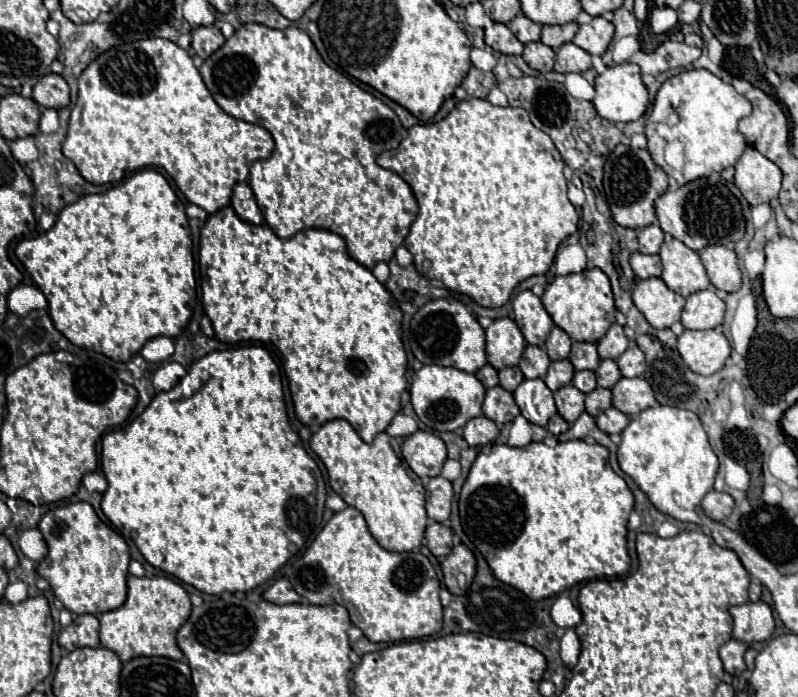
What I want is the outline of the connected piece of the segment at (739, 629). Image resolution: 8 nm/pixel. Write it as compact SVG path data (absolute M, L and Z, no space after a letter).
M745 602L741 606L731 606L729 614L733 616L733 638L741 642L765 642L773 636L775 618L767 602Z

